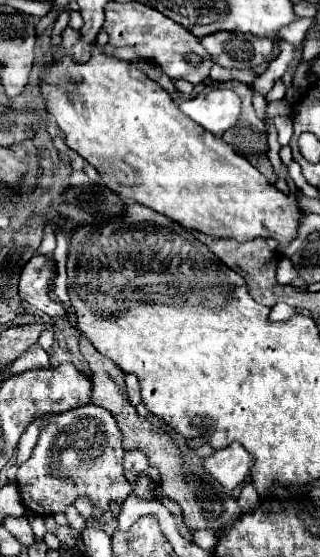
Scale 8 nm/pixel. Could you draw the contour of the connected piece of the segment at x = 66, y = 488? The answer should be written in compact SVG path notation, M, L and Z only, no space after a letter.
M86 404L68 410L66 414L58 414L48 426L40 428L32 456L18 468L16 482L22 502L34 514L58 514L78 496L88 496L102 510L108 510L112 500L122 502L130 492L140 498L152 498L156 492L154 482L130 484L124 478L124 454L122 432L106 408Z

